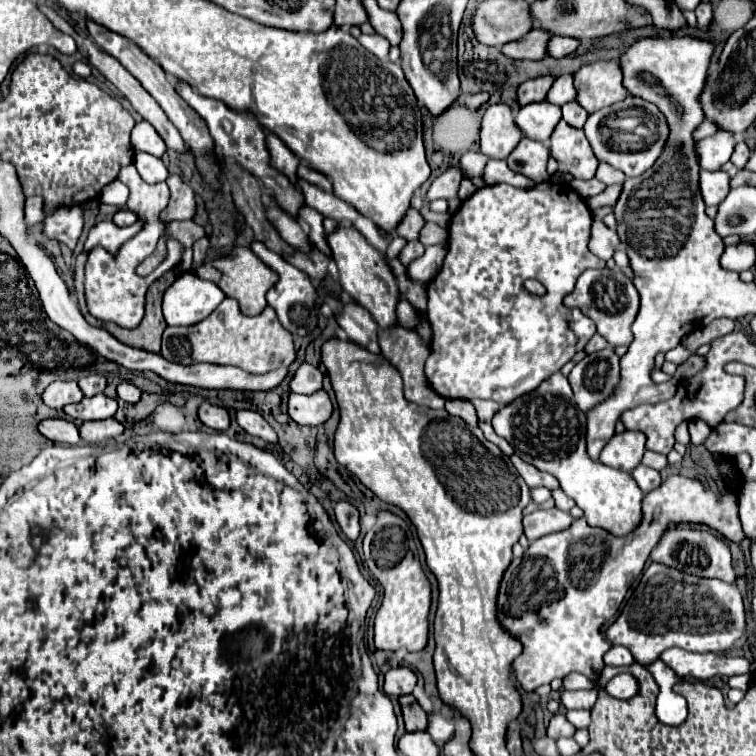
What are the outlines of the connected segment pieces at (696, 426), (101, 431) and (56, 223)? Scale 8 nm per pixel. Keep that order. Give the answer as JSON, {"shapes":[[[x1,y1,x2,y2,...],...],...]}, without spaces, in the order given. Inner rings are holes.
{"shapes":[[[700,419,689,421,688,430,690,434,690,443,692,445,703,445,704,441,711,433,711,428]],[[100,419,100,421,84,421,80,425,80,437,86,443,100,443,102,439,110,439,116,437,124,431,124,427,114,419]],[[82,205,72,207,60,207,54,217,48,217,44,221,44,233,50,239,66,243,70,249,76,247,78,237,84,227,84,209]]]}

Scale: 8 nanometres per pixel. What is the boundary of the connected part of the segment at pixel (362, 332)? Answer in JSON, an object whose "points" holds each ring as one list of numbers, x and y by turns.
{"points":[[350,303,350,305,342,307,338,313,338,323,346,331,346,335,352,343,368,349,370,353,380,353,380,347,376,341,378,325,360,305]]}

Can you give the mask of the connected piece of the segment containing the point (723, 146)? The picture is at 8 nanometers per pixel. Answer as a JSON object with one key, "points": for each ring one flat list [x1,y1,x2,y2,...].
{"points":[[724,129,712,137,698,141,698,157,702,161,702,169,708,171,720,169,726,161,730,161,734,147,736,147,734,133,728,133]]}

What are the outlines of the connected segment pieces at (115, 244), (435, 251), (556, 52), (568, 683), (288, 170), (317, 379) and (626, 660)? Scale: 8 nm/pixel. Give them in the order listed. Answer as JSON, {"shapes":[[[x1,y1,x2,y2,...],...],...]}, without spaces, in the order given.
{"shapes":[[[102,221,102,223,96,223,90,233,88,233,88,239,86,239,86,245,84,249,90,251,94,247,104,247,108,253,116,255,118,249,124,245,124,241,128,241,130,237,134,237,138,231,142,229,142,221,130,225,130,227,116,227,112,221]],[[446,241,434,245,434,247,426,247,426,253,408,265,410,277,414,277,414,281,432,281,436,277,438,269,442,269,442,263,446,257,446,247,448,247]],[[554,35,554,37,550,39,550,55,552,55,552,57,566,57,566,55,572,55,578,47,580,47,580,41,574,39,574,37,560,37,560,35]],[[570,673,564,677,564,689,592,689,592,681,580,673]],[[272,131,266,133,266,143,268,143,268,149,270,149,272,165,274,165,278,171,286,173,286,177,290,177,290,179,294,181,296,169,298,169,298,165,300,165,300,159,298,159,298,157,284,145,284,141,282,141,278,135,274,135]],[[302,363,300,369,296,371,290,387,292,387,292,393,300,393,300,395,312,395,312,393,320,391,322,389,320,369,310,363]],[[610,647,610,653,604,655,604,663,606,663,606,665,616,665,616,667,620,667,620,665,630,665,630,663,634,663,634,657,632,657,630,651,624,649,624,647]]]}

